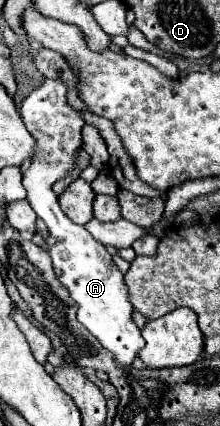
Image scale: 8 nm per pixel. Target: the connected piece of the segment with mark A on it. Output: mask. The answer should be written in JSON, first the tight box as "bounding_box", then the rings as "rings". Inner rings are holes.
{"bounding_box":[20,79,144,367],"rings":[[[46,79],[40,87],[36,87],[20,107],[20,117],[26,129],[36,137],[38,157],[24,173],[24,189],[26,201],[32,205],[34,213],[46,223],[52,237],[58,241],[48,249],[52,257],[52,265],[58,281],[68,289],[70,297],[78,305],[78,321],[114,355],[116,363],[122,367],[130,367],[136,359],[138,351],[144,345],[140,329],[132,321],[132,303],[128,299],[128,287],[124,283],[124,275],[114,265],[106,247],[96,241],[82,225],[72,223],[58,205],[56,193],[52,193],[52,185],[64,177],[76,163],[76,151],[82,147],[82,127],[84,119],[78,111],[74,111],[66,101],[66,87],[60,81]]]}

